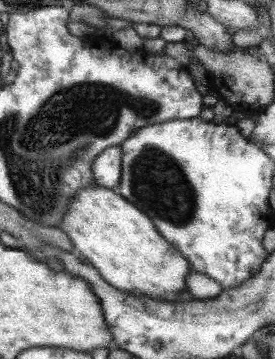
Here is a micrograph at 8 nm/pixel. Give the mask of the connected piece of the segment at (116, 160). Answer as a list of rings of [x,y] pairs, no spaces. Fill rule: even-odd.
[[[120,146],[105,148],[94,159],[92,172],[97,186],[116,190],[122,175],[122,150]]]

